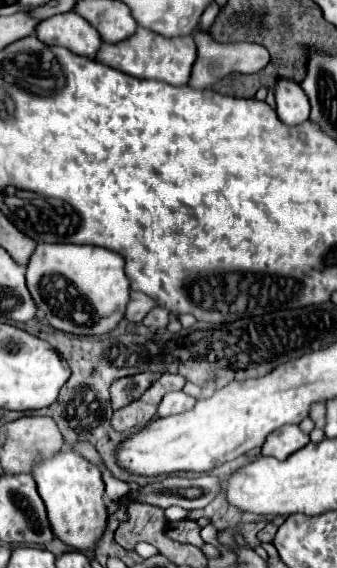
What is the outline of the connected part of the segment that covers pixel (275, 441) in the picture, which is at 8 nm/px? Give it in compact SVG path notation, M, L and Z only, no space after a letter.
M280 426L270 434L262 446L262 456L274 456L278 460L286 460L296 450L304 448L310 442L308 434L304 434L298 426Z

